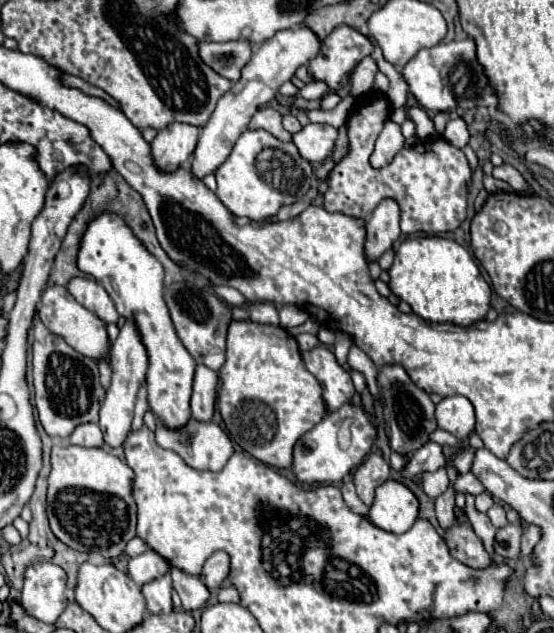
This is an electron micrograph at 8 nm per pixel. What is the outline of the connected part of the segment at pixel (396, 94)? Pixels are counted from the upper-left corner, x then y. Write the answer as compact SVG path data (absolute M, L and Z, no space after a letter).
M359 29L359 31L361 31L365 37L369 37L369 41L375 45L375 47L373 47L373 57L375 57L375 61L377 61L377 65L379 65L379 71L383 71L383 73L389 77L389 81L391 81L389 91L387 91L387 97L391 99L391 105L393 105L393 107L403 107L405 101L407 101L407 85L405 85L401 73L399 73L389 61L383 59L379 45L373 41L373 37L369 35L369 31L367 31L367 29Z

